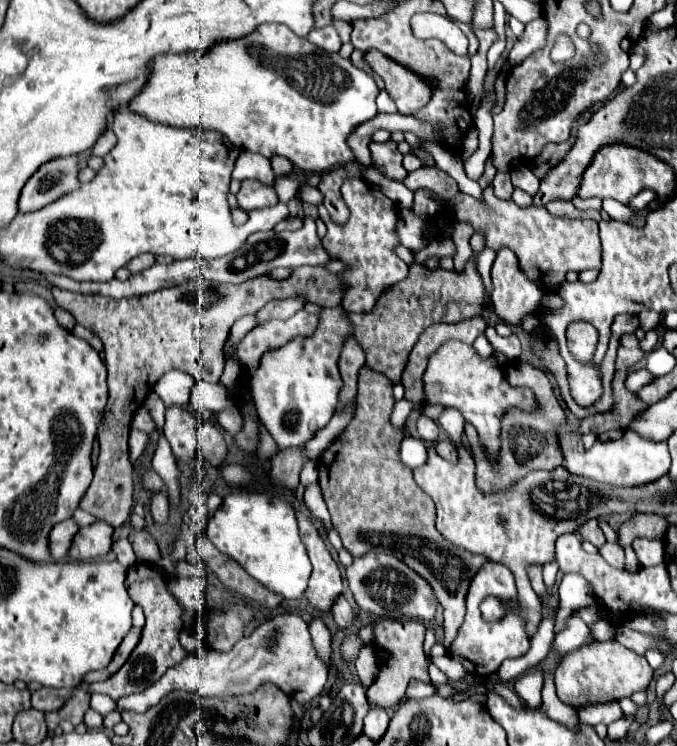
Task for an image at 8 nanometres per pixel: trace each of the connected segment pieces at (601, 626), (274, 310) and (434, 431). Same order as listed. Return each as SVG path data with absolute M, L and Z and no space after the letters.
M600 620L595 624L589 625L591 636L598 641L607 641L615 637L615 628L614 626L606 621Z
M294 296L294 298L286 298L286 300L272 300L258 312L258 322L264 322L264 320L276 318L276 316L280 320L286 320L286 318L294 316L294 312L302 310L304 304L306 304L306 300L302 296Z
M420 416L420 420L418 420L418 434L420 434L420 438L438 438L438 424L432 422L426 416Z

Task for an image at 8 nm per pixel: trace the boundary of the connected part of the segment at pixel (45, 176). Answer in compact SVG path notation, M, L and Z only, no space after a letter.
M78 156L46 162L22 188L18 200L20 212L44 208L46 204L76 190L78 186Z

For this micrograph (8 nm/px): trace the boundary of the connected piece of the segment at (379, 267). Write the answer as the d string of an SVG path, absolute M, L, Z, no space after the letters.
M354 176L346 178L340 192L350 210L350 218L342 226L334 224L326 208L318 206L318 214L328 228L328 234L324 236L322 244L332 258L348 262L352 266L350 270L342 272L342 278L346 282L342 306L348 312L368 312L370 308L374 308L380 294L386 292L390 284L398 284L398 280L404 280L408 272L408 264L394 254L394 246L398 246L398 238L394 234L398 222L398 210L390 198L374 190L362 178L354 178Z

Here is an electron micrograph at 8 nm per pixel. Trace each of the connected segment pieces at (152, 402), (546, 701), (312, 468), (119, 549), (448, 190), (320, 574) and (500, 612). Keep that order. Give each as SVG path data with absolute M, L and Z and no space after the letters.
M152 391L147 396L146 400L144 401L143 406L147 410L150 410L149 411L150 415L152 416L152 418L156 424L157 430L160 430L163 433L162 428L165 423L166 408L162 402L162 400L160 400L160 398L158 398L158 395L154 391Z
M546 672L544 674L544 690L542 690L542 704L546 708L546 714L554 720L560 720L564 722L566 726L570 728L576 728L576 722L578 722L578 714L574 708L562 704L556 696L556 688L554 684L554 676L552 672Z
M306 462L302 466L302 472L300 472L300 484L306 488L310 484L314 484L318 480L318 474L316 474L316 462Z
M118 540L114 542L114 548L116 552L116 558L118 562L124 566L124 568L130 568L130 564L134 562L134 550L132 550L132 544L128 540Z
M418 168L410 172L402 180L402 184L413 192L418 189L428 189L444 200L452 200L458 194L457 183L440 168Z
M296 508L296 518L300 526L300 538L308 550L308 556L314 568L308 588L304 592L304 598L318 616L326 618L330 614L330 608L342 596L342 576L340 576L338 564L332 560L324 540L320 538L310 518L306 518L306 514L300 512L300 508Z
M484 600L480 604L480 610L482 610L482 618L490 620L490 622L502 620L502 616L508 614L508 608L500 600Z

